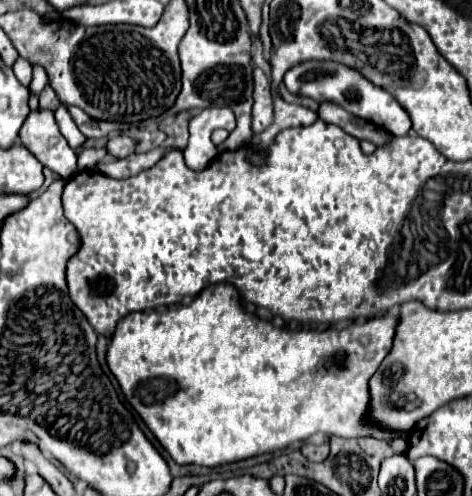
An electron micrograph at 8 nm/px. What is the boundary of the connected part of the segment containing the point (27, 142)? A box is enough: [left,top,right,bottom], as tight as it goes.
[20,108,76,180]

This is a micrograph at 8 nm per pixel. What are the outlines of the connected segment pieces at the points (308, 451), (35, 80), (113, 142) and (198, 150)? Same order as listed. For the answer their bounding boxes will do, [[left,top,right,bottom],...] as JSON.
[[302,444,328,462],[30,66,48,94],[108,136,136,158],[183,106,236,170]]

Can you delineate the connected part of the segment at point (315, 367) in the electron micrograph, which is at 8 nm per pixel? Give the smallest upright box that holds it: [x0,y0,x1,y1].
[106,284,396,468]

